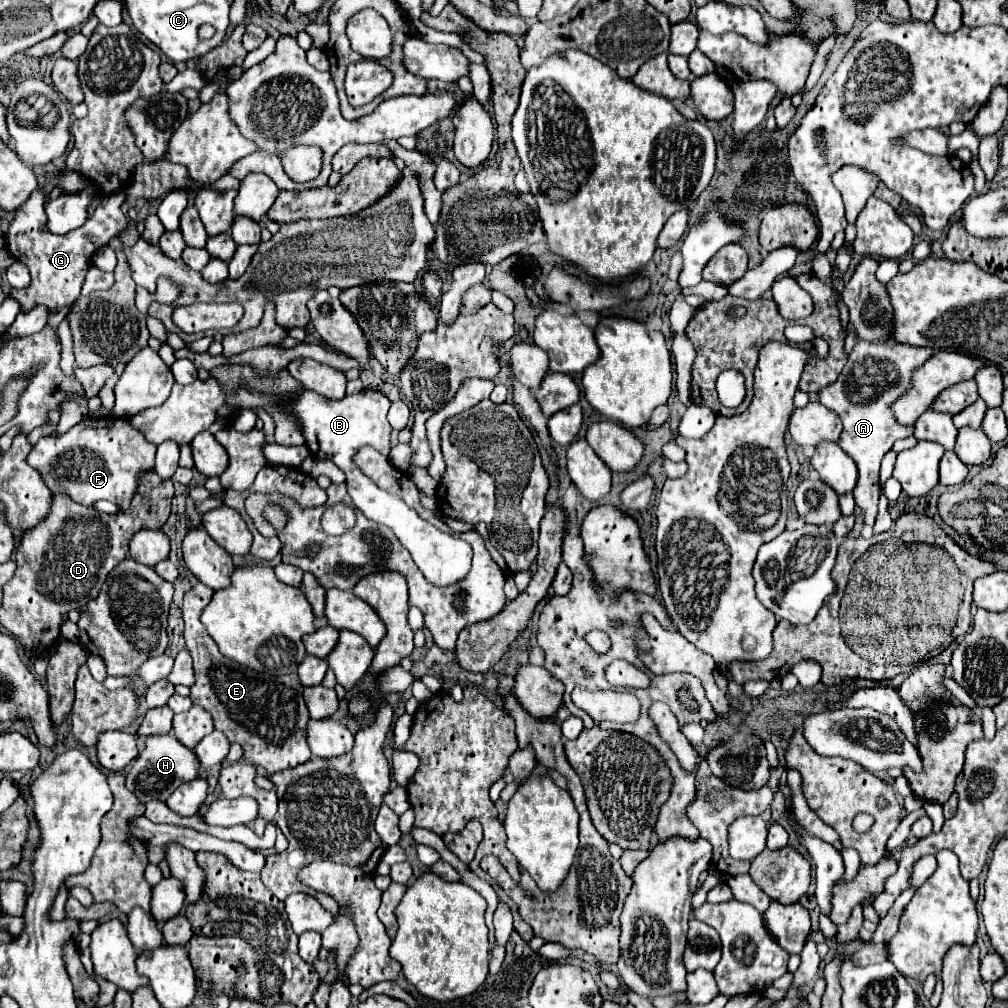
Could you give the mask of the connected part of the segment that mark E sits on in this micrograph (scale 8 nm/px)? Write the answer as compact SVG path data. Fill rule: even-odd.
M205 584L193 586L183 600L185 620L185 644L193 658L195 684L191 686L191 700L203 706L215 720L215 728L221 730L229 742L237 742L243 748L243 758L253 766L259 766L267 774L275 774L287 768L295 768L311 758L307 746L307 722L309 712L303 700L303 686L297 674L265 676L229 658L223 658L215 640L207 634L199 616L213 596L213 590Z

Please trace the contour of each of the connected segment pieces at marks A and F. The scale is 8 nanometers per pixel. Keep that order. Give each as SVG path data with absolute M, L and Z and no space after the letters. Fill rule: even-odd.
M857 340L851 354L863 360L851 360L845 364L843 372L835 382L819 390L819 402L829 410L837 412L843 422L843 432L839 438L839 446L845 454L849 454L859 468L859 482L853 490L855 504L863 510L865 524L875 524L877 502L881 494L879 484L879 464L885 452L891 450L893 442L899 438L907 438L913 434L913 426L899 426L895 416L891 414L891 402L899 398L899 394L907 392L911 386L911 374L931 358L935 350L923 350L919 346L891 346L883 342L867 342Z
M87 416L59 438L41 438L27 460L43 474L53 494L63 492L85 506L93 506L97 500L111 500L121 508L121 504L131 504L139 486L139 476L153 470L155 450L157 446L149 444L139 430L129 426L127 418Z

